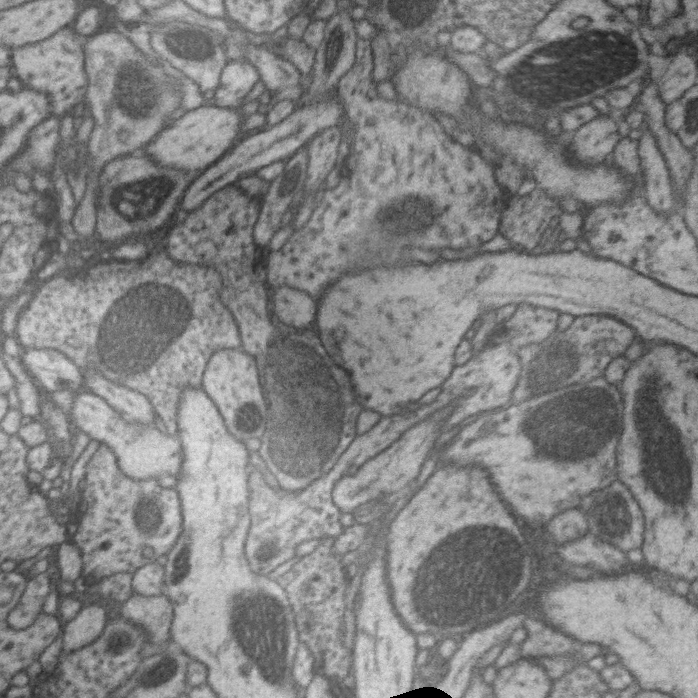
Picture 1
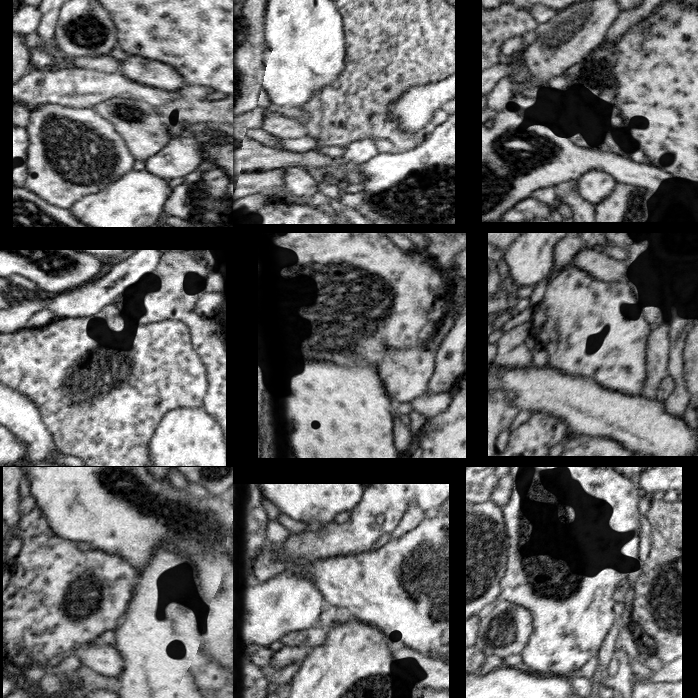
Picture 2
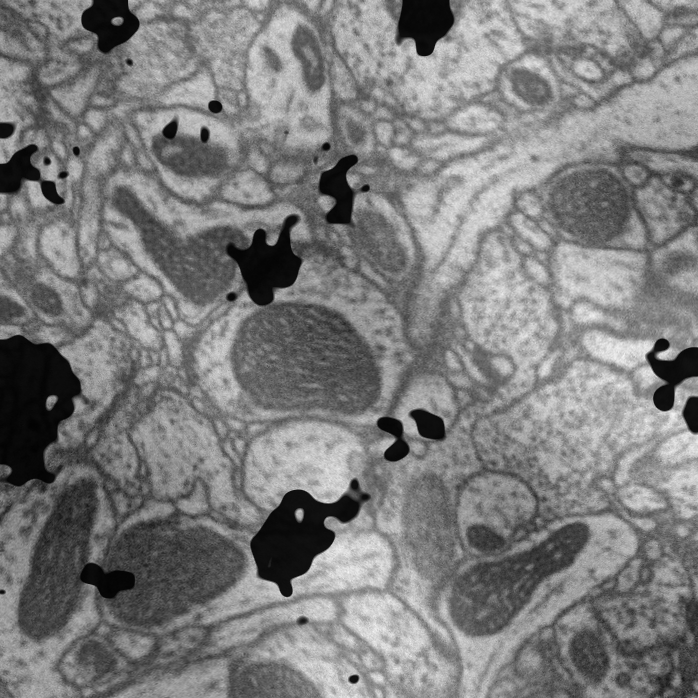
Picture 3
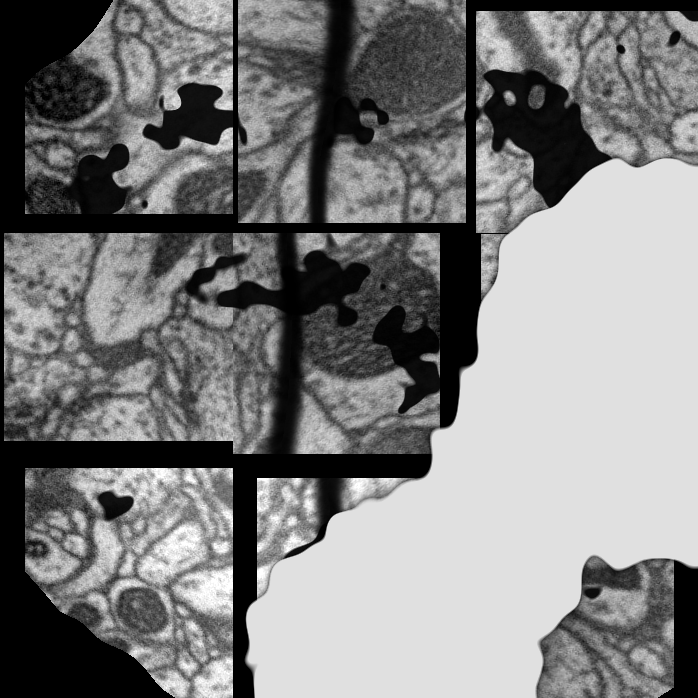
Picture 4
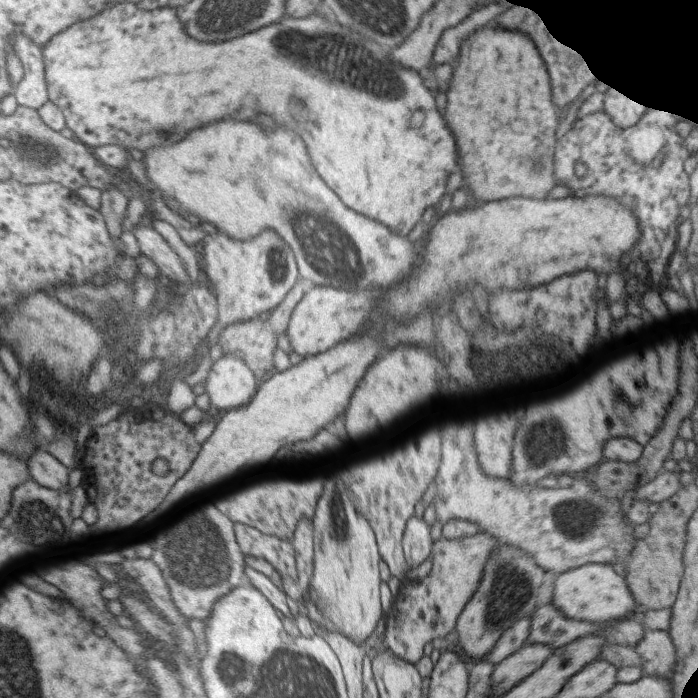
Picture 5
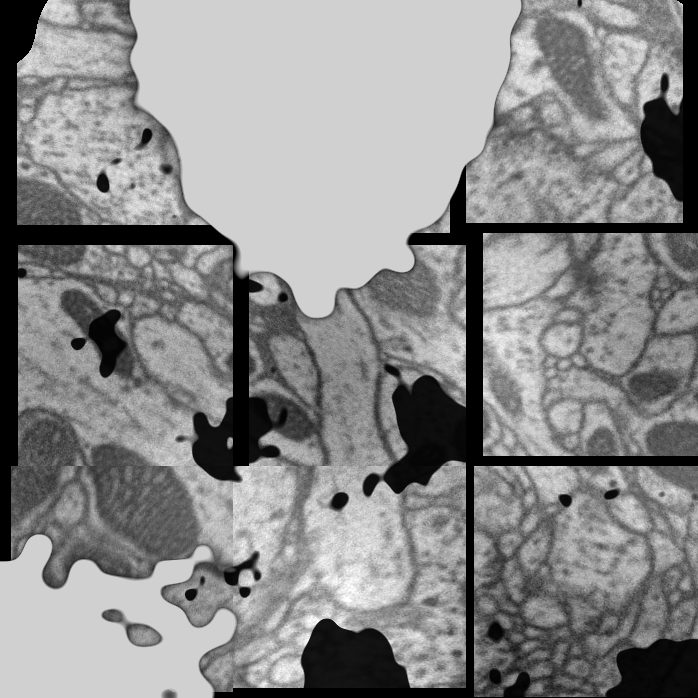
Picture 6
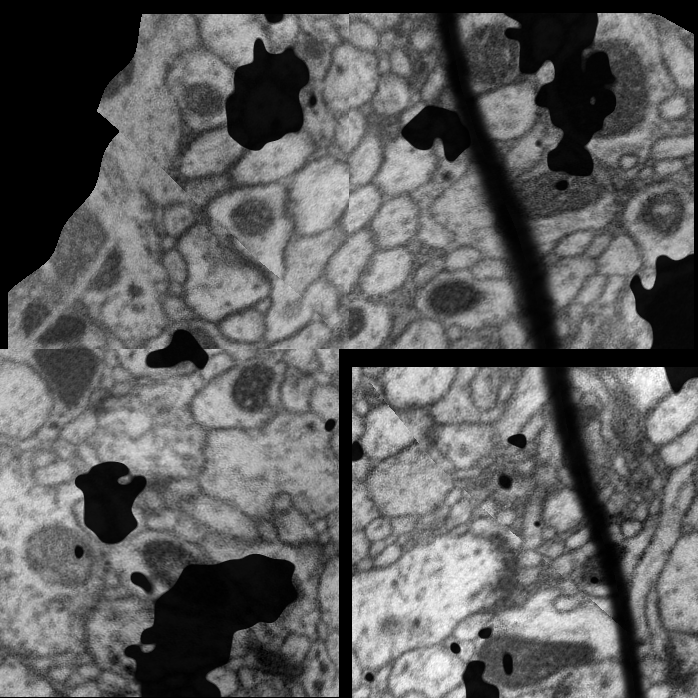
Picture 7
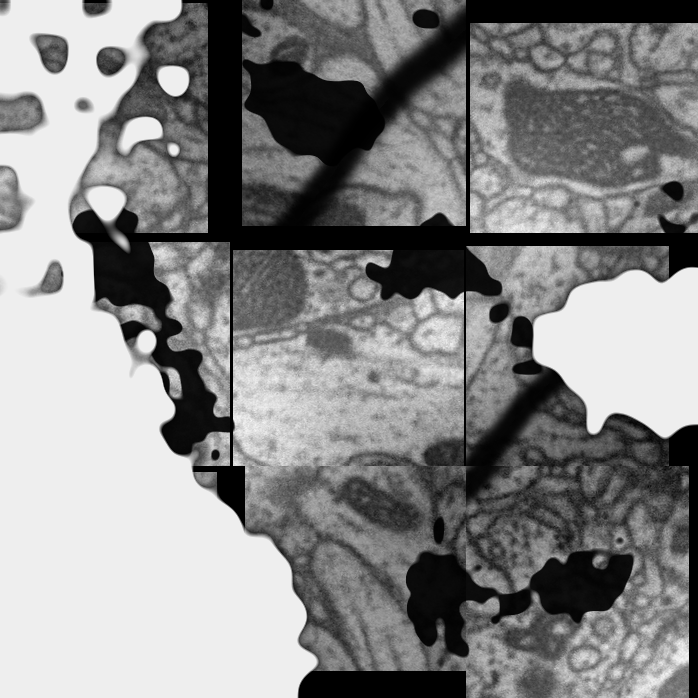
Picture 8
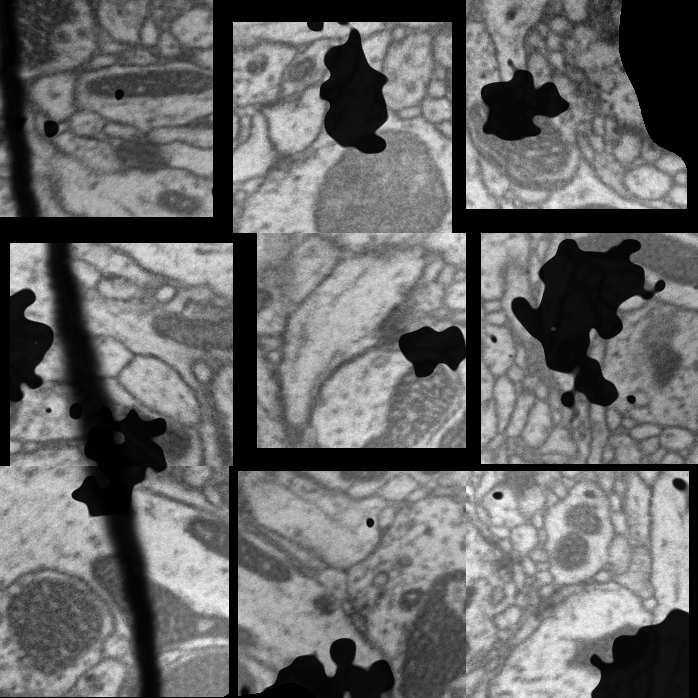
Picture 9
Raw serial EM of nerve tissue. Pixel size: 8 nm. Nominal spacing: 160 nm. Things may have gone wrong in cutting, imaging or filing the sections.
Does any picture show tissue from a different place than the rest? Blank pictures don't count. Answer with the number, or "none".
7

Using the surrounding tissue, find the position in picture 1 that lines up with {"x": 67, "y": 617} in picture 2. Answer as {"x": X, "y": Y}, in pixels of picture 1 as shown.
{"x": 137, "y": 551}

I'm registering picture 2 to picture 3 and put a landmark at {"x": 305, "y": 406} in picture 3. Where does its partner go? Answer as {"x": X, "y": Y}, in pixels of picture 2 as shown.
{"x": 325, "y": 366}

